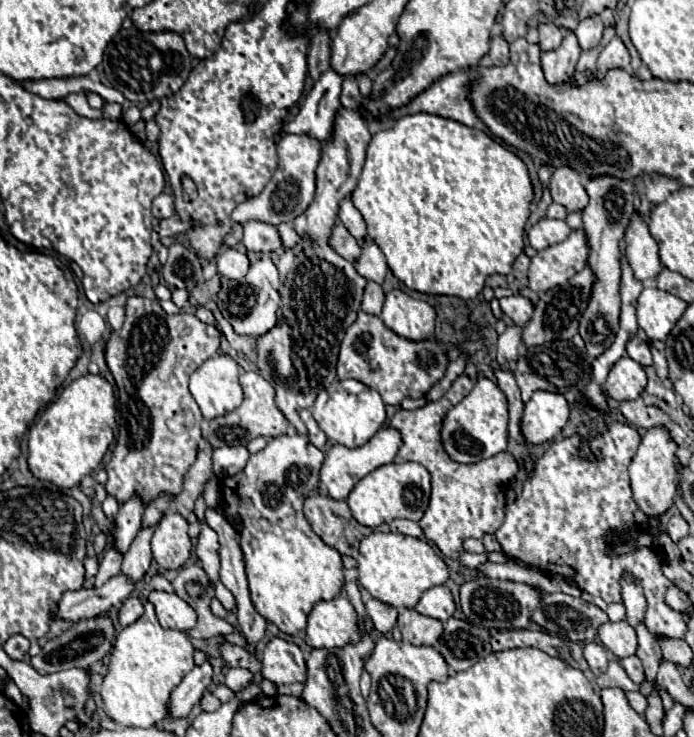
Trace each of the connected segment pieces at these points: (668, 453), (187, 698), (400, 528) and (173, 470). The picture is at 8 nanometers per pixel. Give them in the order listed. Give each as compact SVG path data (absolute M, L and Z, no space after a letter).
M663 425L647 429L647 433L641 437L637 455L629 465L629 475L631 475L633 499L647 513L649 519L663 515L673 505L673 497L677 493L675 465L677 465L677 443L671 439L671 433Z
M209 661L189 671L179 683L179 687L171 693L171 703L169 703L171 717L187 717L193 705L199 703L205 689L211 685L211 677L213 677L213 667Z
M395 519L391 523L391 531L393 533L401 533L401 535L411 535L411 537L423 537L423 529L419 527L417 521L407 521L407 519Z
M129 297L127 317L119 331L113 331L105 345L105 361L115 377L119 399L119 439L107 465L107 493L125 503L131 495L143 493L145 505L161 491L177 495L187 469L193 465L201 441L201 409L191 397L189 377L211 359L221 343L215 325L199 321L191 313L167 315L157 301Z

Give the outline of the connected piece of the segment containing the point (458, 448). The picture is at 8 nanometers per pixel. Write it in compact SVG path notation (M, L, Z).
M481 377L473 391L447 413L441 429L441 443L453 461L473 465L505 451L507 439L507 399L497 383Z

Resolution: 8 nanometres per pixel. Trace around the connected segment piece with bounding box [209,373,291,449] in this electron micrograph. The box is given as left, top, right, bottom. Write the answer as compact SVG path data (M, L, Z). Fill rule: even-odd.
M243 373L239 377L239 383L245 393L241 407L237 407L235 411L223 417L215 417L209 421L209 443L215 449L225 445L247 445L255 437L279 437L285 435L291 427L287 425L287 419L275 405L275 389L269 381L265 381L259 373Z

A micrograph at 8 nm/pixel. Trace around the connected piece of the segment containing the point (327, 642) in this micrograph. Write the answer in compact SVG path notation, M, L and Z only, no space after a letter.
M339 595L331 601L319 601L309 613L305 643L311 647L335 649L357 645L363 639L359 617L347 597Z

